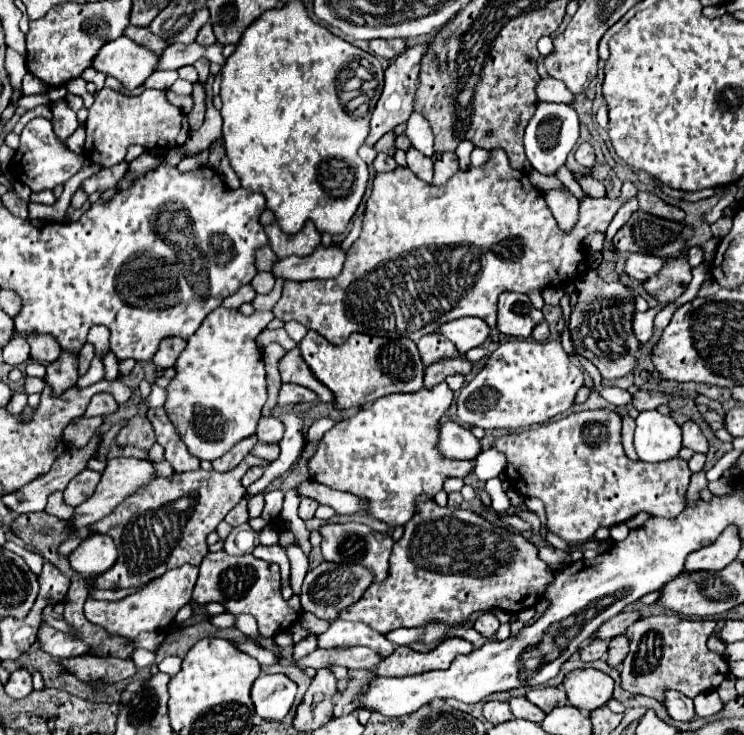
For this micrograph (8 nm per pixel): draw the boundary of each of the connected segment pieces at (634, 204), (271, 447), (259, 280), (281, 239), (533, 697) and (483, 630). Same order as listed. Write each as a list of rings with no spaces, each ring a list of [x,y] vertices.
[[[630,198],[628,202],[624,202],[622,208],[616,212],[614,220],[610,222],[610,226],[608,226],[608,230],[606,230],[606,238],[612,240],[612,236],[620,230],[620,226],[622,226],[622,224],[624,224],[636,210],[638,210],[638,200],[636,200],[636,198]]]
[[[258,442],[258,444],[252,448],[252,454],[272,462],[272,460],[276,460],[276,458],[278,458],[280,448],[278,448],[278,444],[264,444],[264,442]]]
[[[270,271],[258,272],[251,285],[257,294],[267,294],[275,285],[274,275]]]
[[[276,222],[264,226],[264,232],[268,236],[268,244],[272,246],[278,258],[286,258],[292,254],[310,256],[320,246],[320,234],[316,232],[312,222],[306,222],[304,228],[296,234],[284,234]]]
[[[532,688],[532,690],[528,690],[526,698],[532,704],[536,704],[540,710],[544,710],[546,714],[550,710],[554,710],[556,706],[566,706],[568,704],[568,698],[566,698],[562,688]]]
[[[484,612],[484,614],[476,620],[474,630],[480,632],[480,634],[482,634],[484,638],[488,638],[488,640],[496,640],[494,636],[496,636],[496,632],[498,632],[498,626],[500,626],[498,618],[496,618],[494,614],[490,614],[490,612]]]

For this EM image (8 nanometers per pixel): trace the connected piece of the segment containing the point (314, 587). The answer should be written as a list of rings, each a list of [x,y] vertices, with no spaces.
[[[322,562],[314,570],[308,570],[304,584],[302,584],[302,610],[312,612],[314,616],[322,620],[336,620],[340,612],[348,606],[352,606],[356,600],[362,598],[362,594],[368,590],[368,586],[374,582],[374,572],[362,564],[334,564],[334,562]]]

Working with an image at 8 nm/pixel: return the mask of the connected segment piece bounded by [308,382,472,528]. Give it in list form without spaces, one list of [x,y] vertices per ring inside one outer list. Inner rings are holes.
[[[446,382],[414,394],[382,396],[324,434],[308,460],[310,480],[356,494],[368,502],[368,516],[392,528],[404,526],[416,514],[418,496],[434,500],[448,478],[466,478],[472,472],[470,462],[450,460],[438,452],[440,420],[452,398]]]

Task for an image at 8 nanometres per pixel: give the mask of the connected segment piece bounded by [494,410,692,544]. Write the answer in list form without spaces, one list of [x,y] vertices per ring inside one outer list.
[[[588,410],[564,416],[556,422],[548,422],[532,430],[502,436],[494,444],[494,448],[504,452],[508,458],[506,476],[510,486],[526,498],[540,498],[546,504],[550,530],[568,544],[586,542],[600,526],[610,528],[614,524],[630,520],[638,512],[674,518],[684,510],[684,494],[692,476],[688,464],[682,458],[674,458],[662,464],[632,462],[624,454],[618,424],[622,424],[622,416],[612,410]]]

